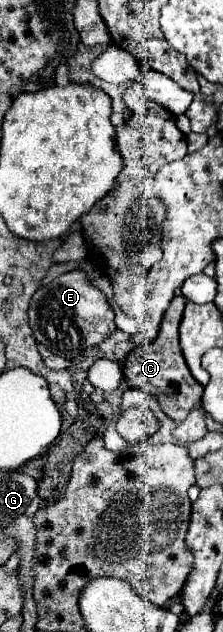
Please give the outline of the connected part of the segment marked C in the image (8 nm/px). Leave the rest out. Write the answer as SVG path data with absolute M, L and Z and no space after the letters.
M182 295L174 297L168 311L162 317L156 339L132 349L124 361L124 377L134 387L144 389L152 397L156 397L156 401L160 399L160 407L176 423L182 423L186 419L186 415L190 413L190 409L202 403L202 391L204 391L204 387L198 381L194 381L194 377L190 375L184 355L182 355L182 349L180 349L180 343L178 343L178 325L182 319L184 303L186 303L186 299Z

